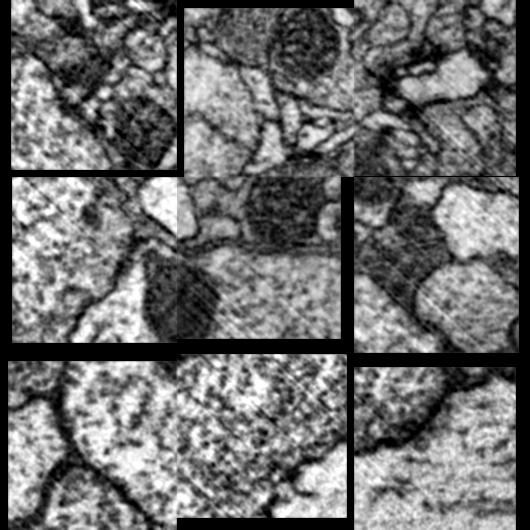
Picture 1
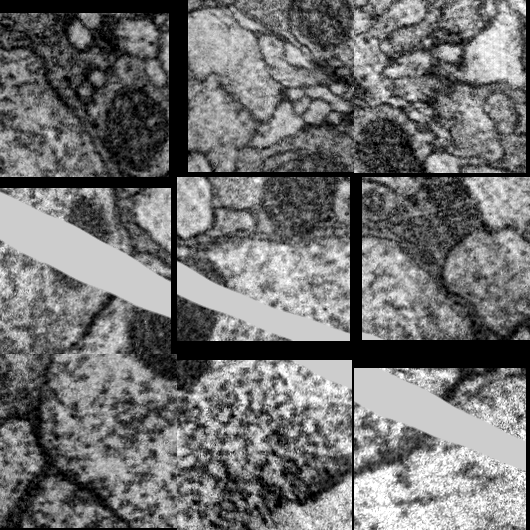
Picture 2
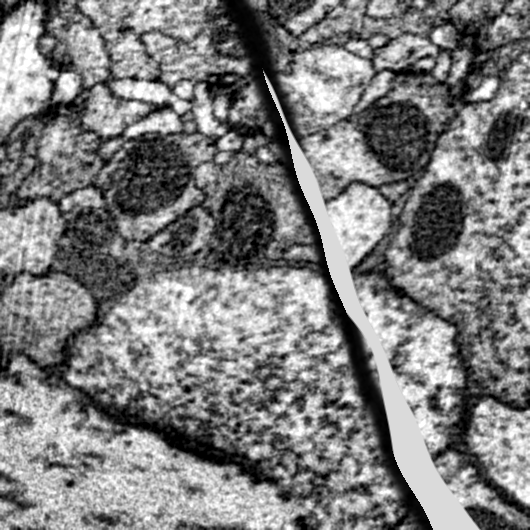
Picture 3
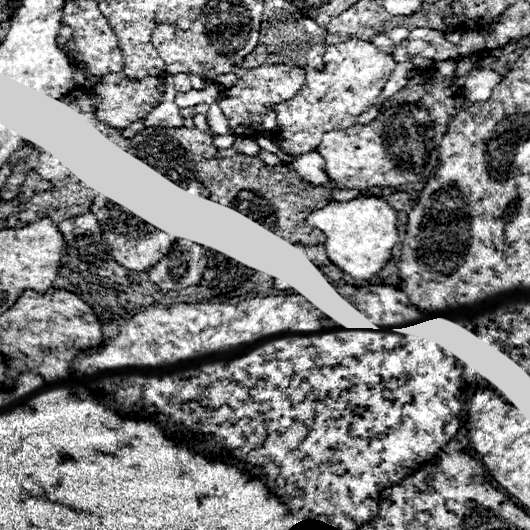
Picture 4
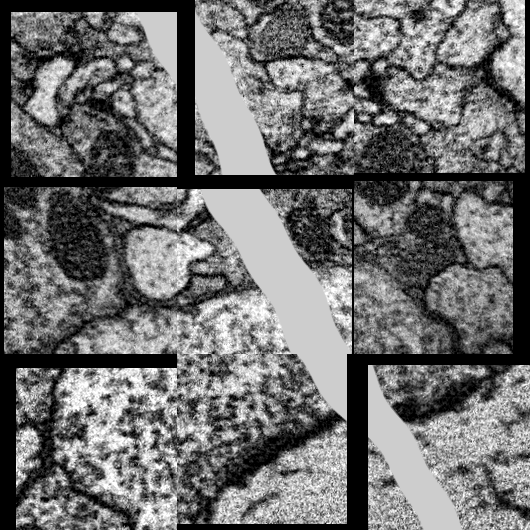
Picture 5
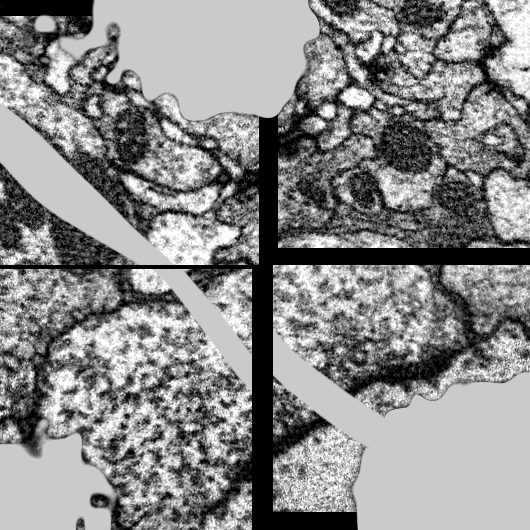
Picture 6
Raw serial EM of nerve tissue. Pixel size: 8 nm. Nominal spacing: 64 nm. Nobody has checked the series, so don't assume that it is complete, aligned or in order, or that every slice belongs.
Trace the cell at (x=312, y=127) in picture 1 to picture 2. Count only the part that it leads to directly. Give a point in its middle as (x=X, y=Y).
(x=318, y=110)

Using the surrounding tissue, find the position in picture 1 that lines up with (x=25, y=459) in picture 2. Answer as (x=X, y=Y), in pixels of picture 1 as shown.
(x=46, y=443)

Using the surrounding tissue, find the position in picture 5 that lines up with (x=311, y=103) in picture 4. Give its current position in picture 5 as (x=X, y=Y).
(x=261, y=95)

